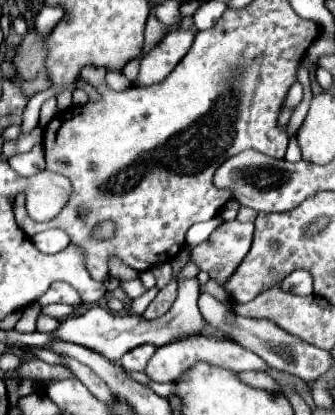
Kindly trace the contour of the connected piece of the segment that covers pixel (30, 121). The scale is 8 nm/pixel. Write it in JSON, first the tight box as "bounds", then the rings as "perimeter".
{"bounds":[21,88,59,134],"perimeter":[[[47,88],[47,90],[43,90],[43,92],[37,92],[37,94],[29,100],[29,104],[27,104],[25,112],[23,112],[23,124],[21,124],[23,134],[29,134],[29,132],[37,126],[41,104],[43,104],[47,98],[55,98],[57,94],[59,94],[57,88]]]}

